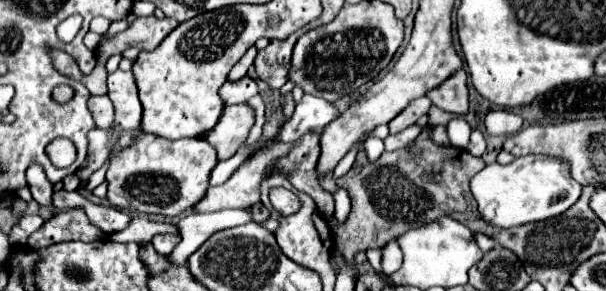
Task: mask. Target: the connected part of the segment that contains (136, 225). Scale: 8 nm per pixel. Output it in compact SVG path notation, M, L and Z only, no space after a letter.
M136 215L136 217L130 219L126 229L112 233L110 239L124 243L122 237L126 237L126 239L136 239L136 243L150 243L150 239L158 233L178 233L178 229L176 229L174 223L148 219L148 215Z

